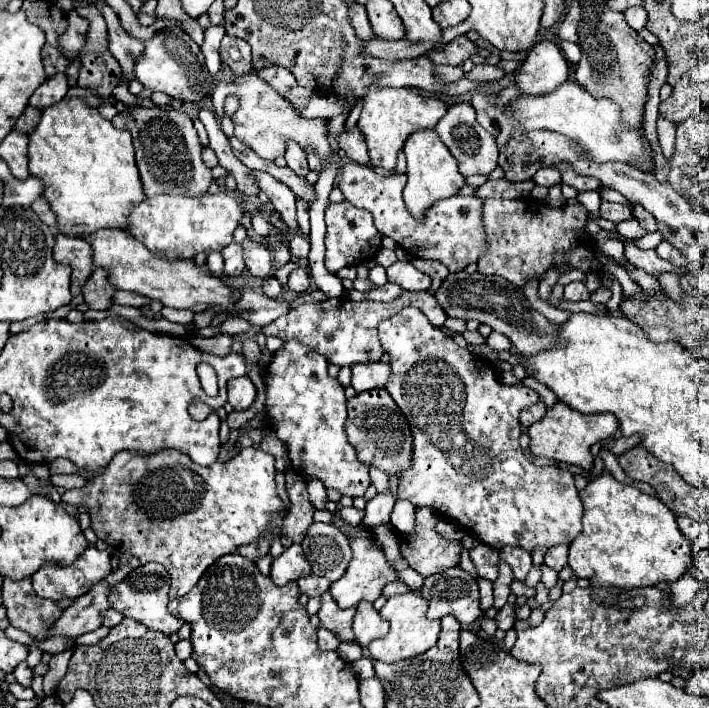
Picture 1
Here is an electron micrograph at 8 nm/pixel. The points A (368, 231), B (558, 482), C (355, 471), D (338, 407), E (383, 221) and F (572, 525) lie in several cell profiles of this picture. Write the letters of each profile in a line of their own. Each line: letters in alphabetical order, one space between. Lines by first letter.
A
B F
C D
E

